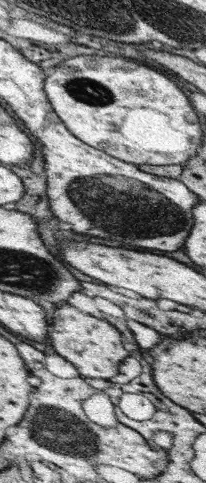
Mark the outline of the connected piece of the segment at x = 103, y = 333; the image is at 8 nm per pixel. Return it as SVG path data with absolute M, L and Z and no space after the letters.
M69 303L57 306L60 317L51 323L50 340L54 350L71 362L80 376L111 380L119 374L122 364L130 356L130 351L122 342L122 335L105 319L85 314Z

